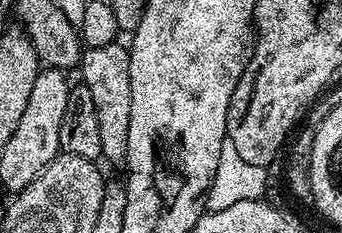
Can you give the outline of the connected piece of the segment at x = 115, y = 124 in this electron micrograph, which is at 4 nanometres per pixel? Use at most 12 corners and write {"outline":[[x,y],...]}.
{"outline":[[87,48],[102,159],[122,165],[131,137],[131,54]]}

